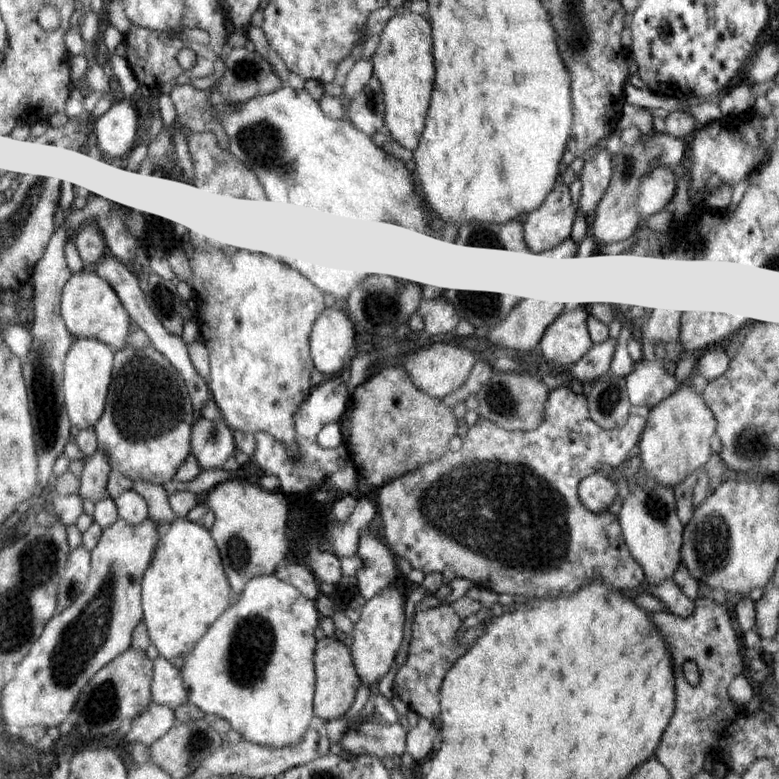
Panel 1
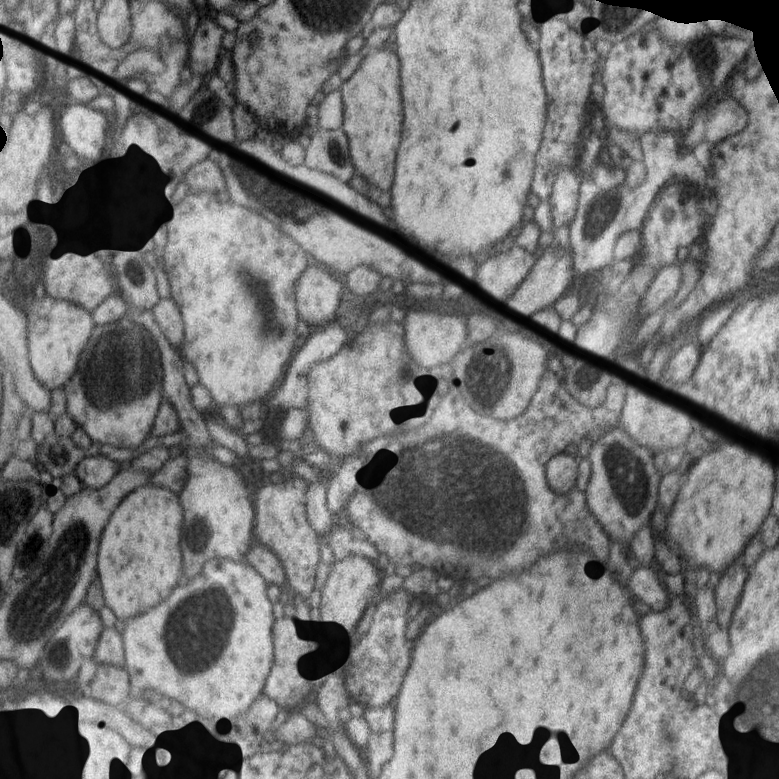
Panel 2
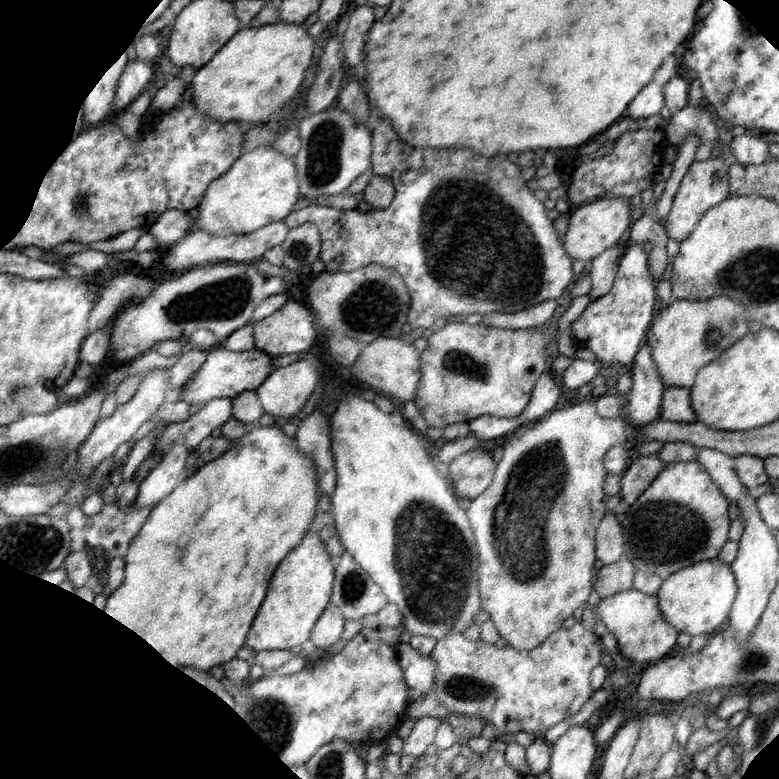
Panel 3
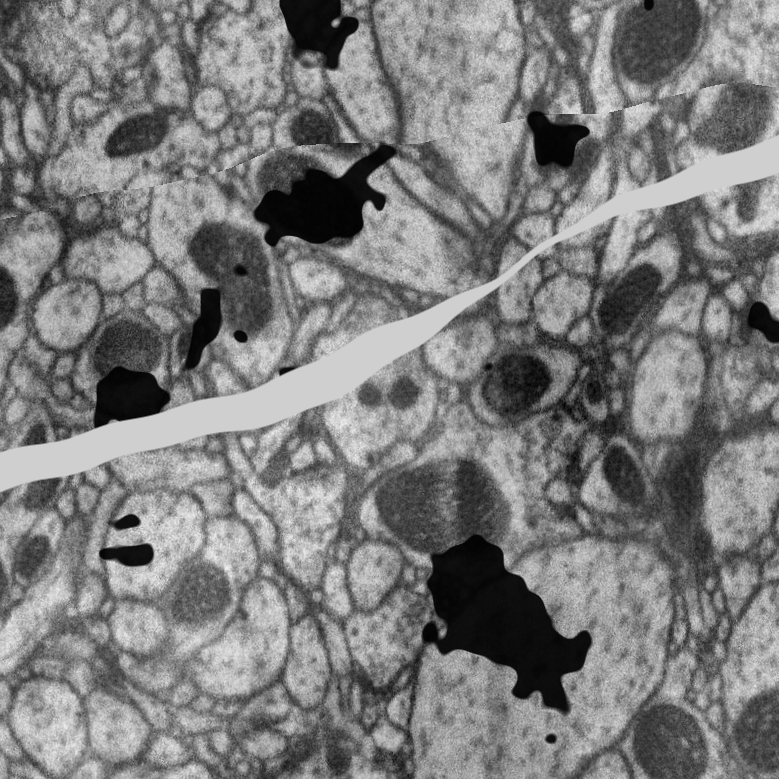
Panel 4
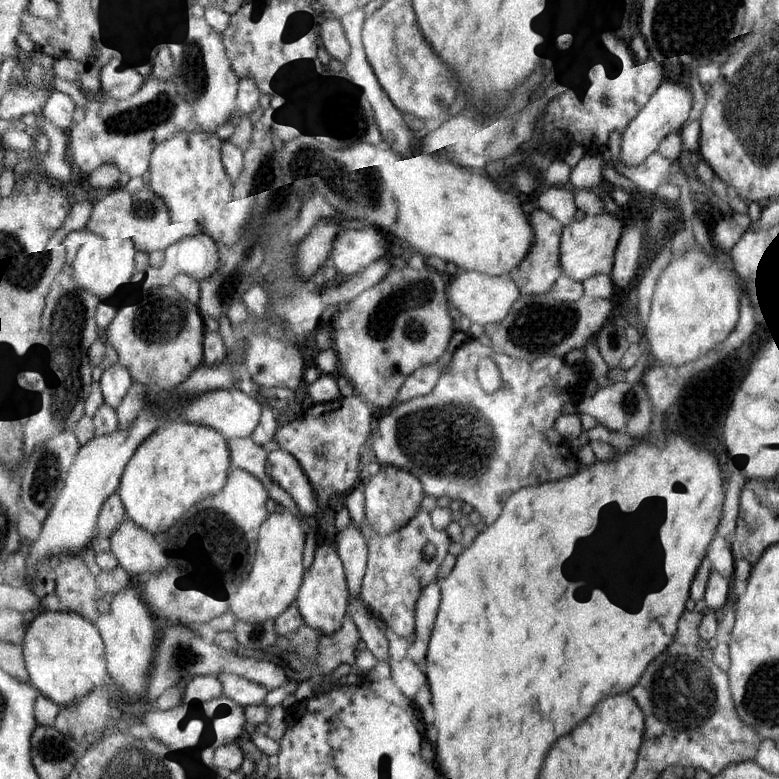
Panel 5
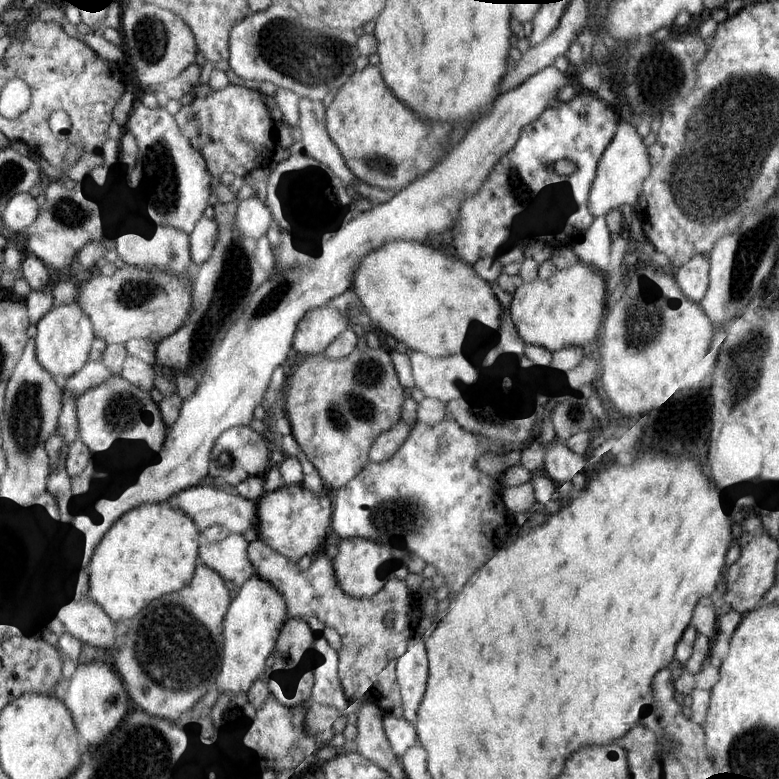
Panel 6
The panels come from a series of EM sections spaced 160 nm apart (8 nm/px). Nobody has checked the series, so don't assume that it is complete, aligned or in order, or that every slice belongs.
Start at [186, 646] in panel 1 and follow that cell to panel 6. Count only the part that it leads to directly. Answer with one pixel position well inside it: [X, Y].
[154, 550]

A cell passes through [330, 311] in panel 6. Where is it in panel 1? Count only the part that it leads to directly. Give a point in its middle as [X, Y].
[333, 339]

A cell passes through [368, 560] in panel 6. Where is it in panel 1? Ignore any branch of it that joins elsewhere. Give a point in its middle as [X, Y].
[377, 636]

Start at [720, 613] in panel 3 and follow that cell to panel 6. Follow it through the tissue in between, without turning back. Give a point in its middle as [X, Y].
[65, 334]

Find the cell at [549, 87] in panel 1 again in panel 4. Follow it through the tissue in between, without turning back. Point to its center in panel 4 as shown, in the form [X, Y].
[451, 32]

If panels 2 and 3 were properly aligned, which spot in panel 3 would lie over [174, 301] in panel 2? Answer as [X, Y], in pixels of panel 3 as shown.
[589, 549]

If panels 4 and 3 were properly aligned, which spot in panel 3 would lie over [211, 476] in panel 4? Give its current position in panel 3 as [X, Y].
[658, 412]

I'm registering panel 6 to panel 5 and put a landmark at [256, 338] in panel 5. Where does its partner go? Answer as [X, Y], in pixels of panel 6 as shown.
[216, 429]

